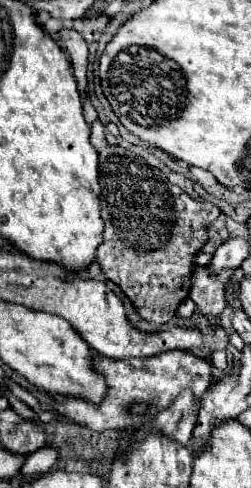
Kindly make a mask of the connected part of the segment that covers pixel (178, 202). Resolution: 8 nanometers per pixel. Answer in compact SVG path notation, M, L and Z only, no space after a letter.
M101 121L91 125L91 143L99 153L99 183L101 183L101 217L105 221L105 241L97 249L97 263L105 277L121 287L121 291L131 299L141 319L163 325L173 319L173 311L187 299L191 291L191 275L195 265L195 255L201 253L209 239L207 227L219 217L219 207L211 201L193 199L157 169L147 165L135 153L119 153L105 139L105 127Z

